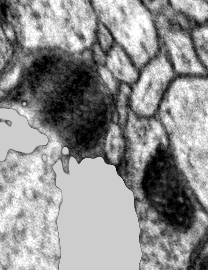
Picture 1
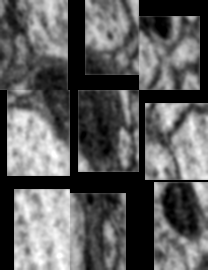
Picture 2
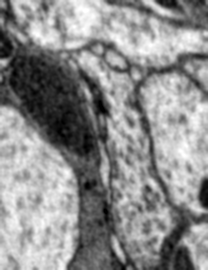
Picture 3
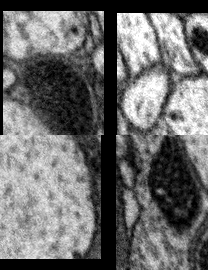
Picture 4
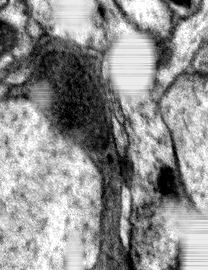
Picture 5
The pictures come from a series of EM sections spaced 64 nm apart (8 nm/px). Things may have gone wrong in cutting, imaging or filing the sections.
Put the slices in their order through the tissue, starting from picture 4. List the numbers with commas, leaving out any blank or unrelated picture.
4, 1, 2, 5, 3

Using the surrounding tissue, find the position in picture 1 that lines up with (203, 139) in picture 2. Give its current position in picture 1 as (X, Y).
(185, 99)

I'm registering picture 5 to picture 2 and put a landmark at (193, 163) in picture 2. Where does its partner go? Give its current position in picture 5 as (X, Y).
(191, 135)

